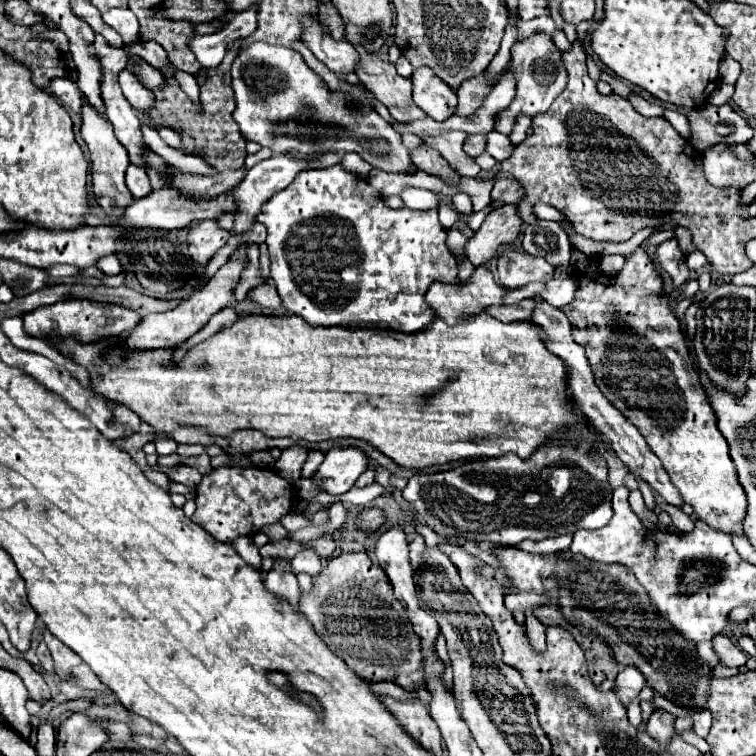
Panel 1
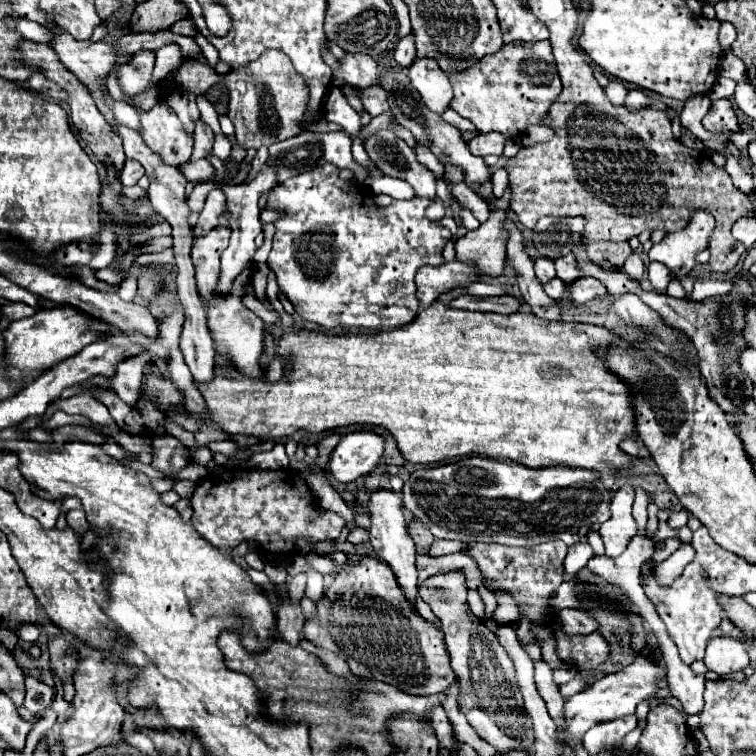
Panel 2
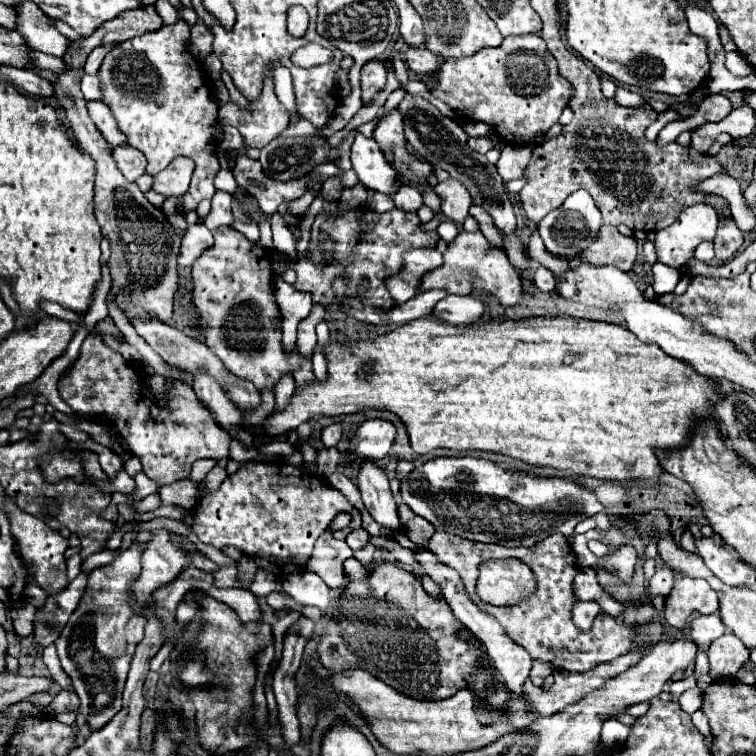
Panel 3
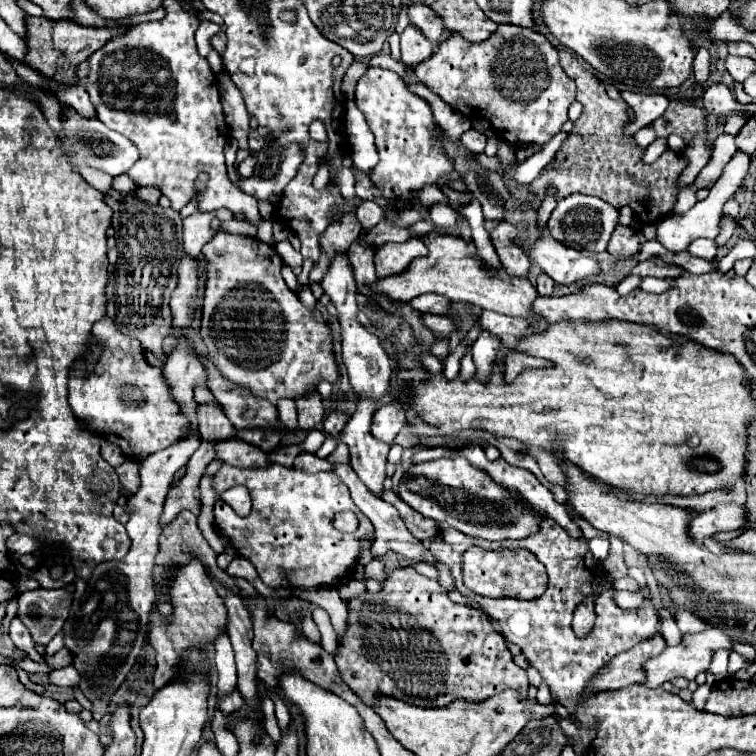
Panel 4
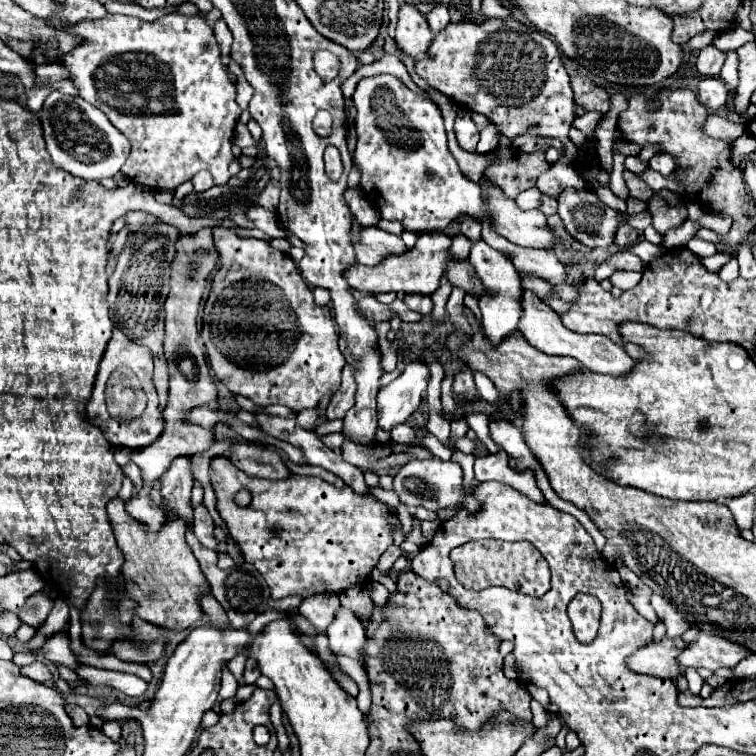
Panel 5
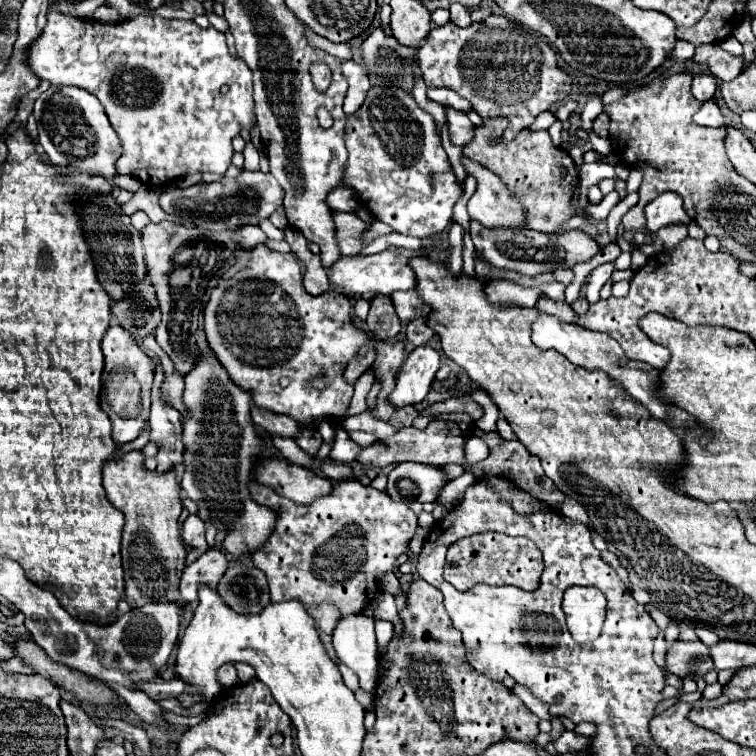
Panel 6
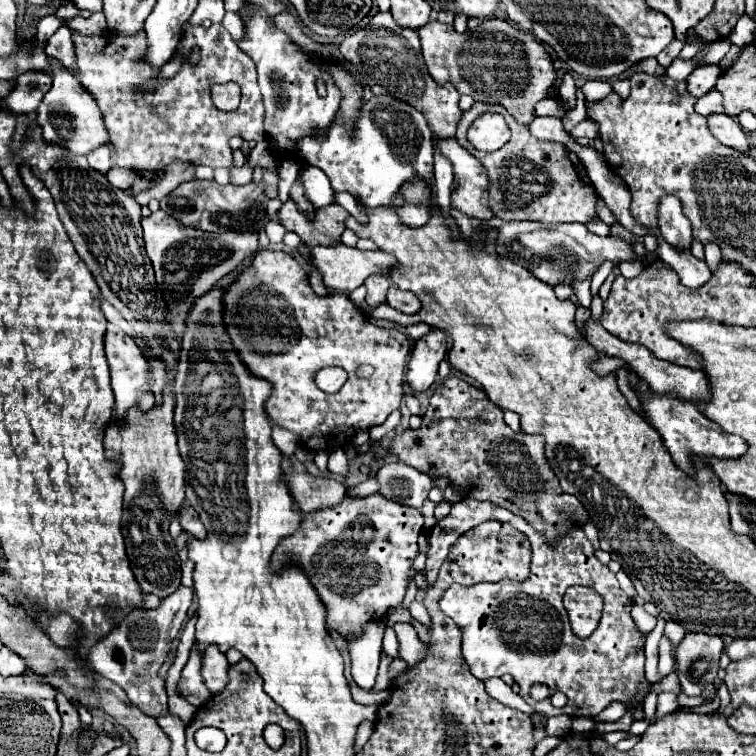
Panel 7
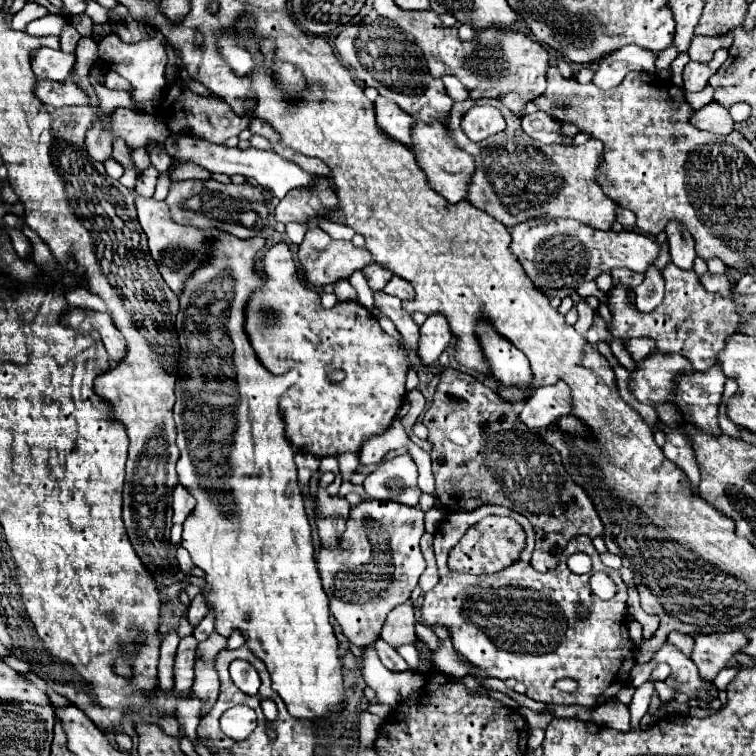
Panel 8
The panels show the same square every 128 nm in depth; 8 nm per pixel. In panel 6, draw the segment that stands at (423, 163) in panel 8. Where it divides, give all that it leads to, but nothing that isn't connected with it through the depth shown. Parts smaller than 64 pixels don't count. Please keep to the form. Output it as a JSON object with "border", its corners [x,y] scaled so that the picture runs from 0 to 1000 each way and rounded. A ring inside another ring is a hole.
{"border":[[[611,206],[611,220],[632,241],[630,254],[619,265],[622,291],[630,291],[643,302],[696,302],[690,272],[659,233],[638,217],[619,212],[619,206]]]}

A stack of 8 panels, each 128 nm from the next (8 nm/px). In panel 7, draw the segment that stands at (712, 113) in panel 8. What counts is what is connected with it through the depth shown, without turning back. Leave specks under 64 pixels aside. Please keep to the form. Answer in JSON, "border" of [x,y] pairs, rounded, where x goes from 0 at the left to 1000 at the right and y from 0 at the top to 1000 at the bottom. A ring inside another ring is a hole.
{"border":[[[939,151],[937,169],[955,190],[963,190],[979,201],[989,201],[992,196],[989,180],[979,169],[979,164],[971,161],[971,156],[966,156],[963,151]]]}

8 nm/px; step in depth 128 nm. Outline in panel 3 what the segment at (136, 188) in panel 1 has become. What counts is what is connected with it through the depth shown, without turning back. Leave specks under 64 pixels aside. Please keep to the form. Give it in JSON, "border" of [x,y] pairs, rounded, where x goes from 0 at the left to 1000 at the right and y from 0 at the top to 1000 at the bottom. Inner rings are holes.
{"border":[[[156,190],[146,196],[148,196],[148,209],[153,212],[153,220],[159,222],[159,228],[169,241],[177,241],[183,233],[190,230],[193,212],[185,198],[175,196],[172,190]]]}

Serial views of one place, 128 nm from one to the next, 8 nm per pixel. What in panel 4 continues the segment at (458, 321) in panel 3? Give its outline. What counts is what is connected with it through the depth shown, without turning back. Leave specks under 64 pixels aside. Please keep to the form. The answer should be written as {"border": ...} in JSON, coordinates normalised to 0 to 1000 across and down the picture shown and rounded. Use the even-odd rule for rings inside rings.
{"border":[[[577,389],[550,392],[550,397],[542,397],[542,405],[548,405],[556,413],[569,413],[569,415],[593,415],[595,413],[595,397],[587,392],[577,392]]]}

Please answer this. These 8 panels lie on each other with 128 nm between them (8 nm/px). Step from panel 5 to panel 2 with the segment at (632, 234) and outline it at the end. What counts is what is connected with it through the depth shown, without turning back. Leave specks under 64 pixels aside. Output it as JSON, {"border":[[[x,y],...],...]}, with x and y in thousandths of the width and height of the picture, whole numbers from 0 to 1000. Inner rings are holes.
{"border":[[[772,317],[770,331],[778,336],[780,347],[786,347],[799,357],[823,357],[828,341],[836,336],[831,320],[804,320],[804,317],[791,320]],[[751,336],[751,339],[743,339],[735,344],[735,365],[749,373],[757,373],[770,365],[770,354],[759,336]]]}

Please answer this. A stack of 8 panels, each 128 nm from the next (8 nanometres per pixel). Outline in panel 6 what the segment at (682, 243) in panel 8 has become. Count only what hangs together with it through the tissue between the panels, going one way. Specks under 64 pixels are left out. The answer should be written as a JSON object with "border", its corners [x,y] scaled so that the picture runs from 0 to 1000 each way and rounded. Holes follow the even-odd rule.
{"border":[[[876,254],[870,262],[865,262],[854,275],[854,299],[860,304],[873,304],[878,299],[889,299],[889,296],[910,296],[913,288],[907,286],[905,275],[902,275],[902,265],[899,259],[894,259],[892,254]]]}

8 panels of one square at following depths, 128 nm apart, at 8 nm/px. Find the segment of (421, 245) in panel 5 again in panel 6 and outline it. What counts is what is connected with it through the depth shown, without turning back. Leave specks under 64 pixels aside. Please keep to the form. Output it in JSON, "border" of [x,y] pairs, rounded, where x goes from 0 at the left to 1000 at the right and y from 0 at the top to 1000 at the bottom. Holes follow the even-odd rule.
{"border":[[[513,328],[503,336],[492,339],[452,339],[439,354],[434,357],[437,376],[444,381],[452,381],[463,389],[481,389],[481,386],[505,386],[519,389],[524,384],[542,384],[548,381],[548,360],[540,352],[540,344],[545,339],[553,339],[556,333],[534,331],[534,328]]]}

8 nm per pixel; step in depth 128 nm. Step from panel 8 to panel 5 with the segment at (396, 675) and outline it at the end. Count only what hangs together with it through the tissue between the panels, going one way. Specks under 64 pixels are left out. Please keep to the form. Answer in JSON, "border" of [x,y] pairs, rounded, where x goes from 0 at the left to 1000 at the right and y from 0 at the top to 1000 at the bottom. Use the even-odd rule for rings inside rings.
{"border":[[[450,804],[431,841],[437,847],[437,860],[442,865],[455,865],[481,881],[481,857],[487,852],[487,841],[481,823],[471,812],[460,810],[458,804]]]}

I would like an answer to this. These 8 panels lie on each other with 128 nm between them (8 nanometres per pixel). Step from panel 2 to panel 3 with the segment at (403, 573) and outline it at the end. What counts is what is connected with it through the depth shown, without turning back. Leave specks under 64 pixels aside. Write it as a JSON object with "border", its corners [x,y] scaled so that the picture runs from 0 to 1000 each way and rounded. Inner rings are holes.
{"border":[[[481,608],[481,614],[474,614],[474,646],[492,685],[513,701],[526,701],[529,688],[524,677],[524,661],[516,651],[513,630],[505,619],[500,619],[497,608]]]}

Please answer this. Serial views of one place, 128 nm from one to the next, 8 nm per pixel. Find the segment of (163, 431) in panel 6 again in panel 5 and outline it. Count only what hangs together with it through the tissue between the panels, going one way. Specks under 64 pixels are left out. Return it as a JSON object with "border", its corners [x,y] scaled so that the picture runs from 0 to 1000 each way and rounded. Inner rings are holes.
{"border":[[[169,280],[167,296],[172,299],[175,310],[156,339],[156,349],[151,362],[146,365],[146,418],[151,434],[159,434],[169,447],[180,455],[190,455],[204,468],[204,508],[212,529],[212,545],[222,529],[222,487],[214,463],[214,444],[217,444],[217,397],[222,389],[222,365],[225,365],[225,347],[230,339],[230,320],[238,307],[230,299],[222,299],[204,288],[196,280]],[[238,603],[228,608],[222,624],[217,624],[214,656],[220,661],[220,677],[233,677],[249,693],[254,688],[251,648],[254,648],[254,603]]]}

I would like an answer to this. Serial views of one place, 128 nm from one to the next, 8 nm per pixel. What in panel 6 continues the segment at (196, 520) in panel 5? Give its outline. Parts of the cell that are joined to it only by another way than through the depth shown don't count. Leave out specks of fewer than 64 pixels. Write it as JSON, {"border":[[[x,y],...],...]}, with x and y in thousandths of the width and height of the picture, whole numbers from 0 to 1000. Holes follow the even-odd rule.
{"border":[[[288,725],[270,730],[257,746],[246,749],[238,765],[238,786],[243,796],[254,796],[262,791],[262,783],[259,783],[262,772],[270,770],[270,772],[286,775],[300,751],[302,738]]]}

